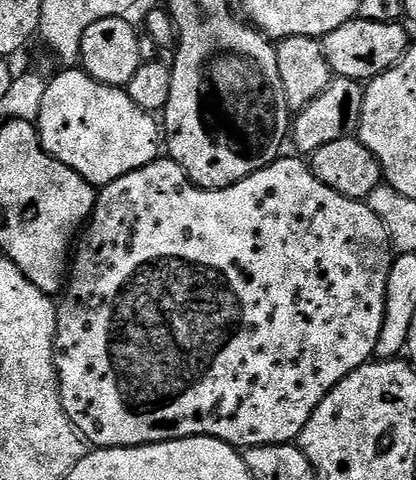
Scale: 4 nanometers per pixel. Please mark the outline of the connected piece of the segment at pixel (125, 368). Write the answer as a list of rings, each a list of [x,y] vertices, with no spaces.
[[[285,155],[272,164],[266,165],[262,170],[242,178],[242,182],[229,188],[211,190],[198,188],[171,158],[157,158],[152,163],[142,166],[114,182],[105,184],[99,189],[96,205],[83,229],[82,239],[75,249],[74,259],[70,264],[70,275],[56,310],[56,373],[60,379],[62,406],[72,425],[76,427],[77,432],[84,437],[89,445],[96,448],[141,448],[147,444],[161,444],[167,440],[181,440],[191,436],[213,436],[214,439],[226,442],[237,450],[266,446],[267,444],[290,444],[299,437],[301,430],[306,426],[306,422],[310,422],[310,414],[314,414],[318,402],[322,402],[322,398],[326,398],[326,394],[330,394],[330,390],[334,390],[334,386],[338,386],[338,382],[342,382],[342,378],[346,378],[351,372],[361,368],[373,357],[383,324],[385,292],[394,259],[394,249],[386,226],[378,218],[378,214],[374,214],[374,210],[368,208],[365,201],[351,200],[334,190],[330,190],[325,184],[318,182],[318,178],[312,173],[311,167],[305,161],[303,164],[302,161],[295,160],[295,158],[300,159],[295,155],[292,155],[293,157],[287,156]]]

